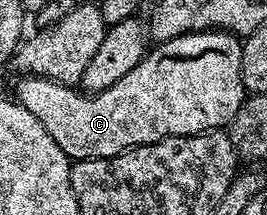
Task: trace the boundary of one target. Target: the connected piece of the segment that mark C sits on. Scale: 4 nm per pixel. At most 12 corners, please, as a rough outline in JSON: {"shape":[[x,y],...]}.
{"shape":[[242,39],[156,43],[97,94],[21,76],[70,160],[205,136],[245,102]]}

